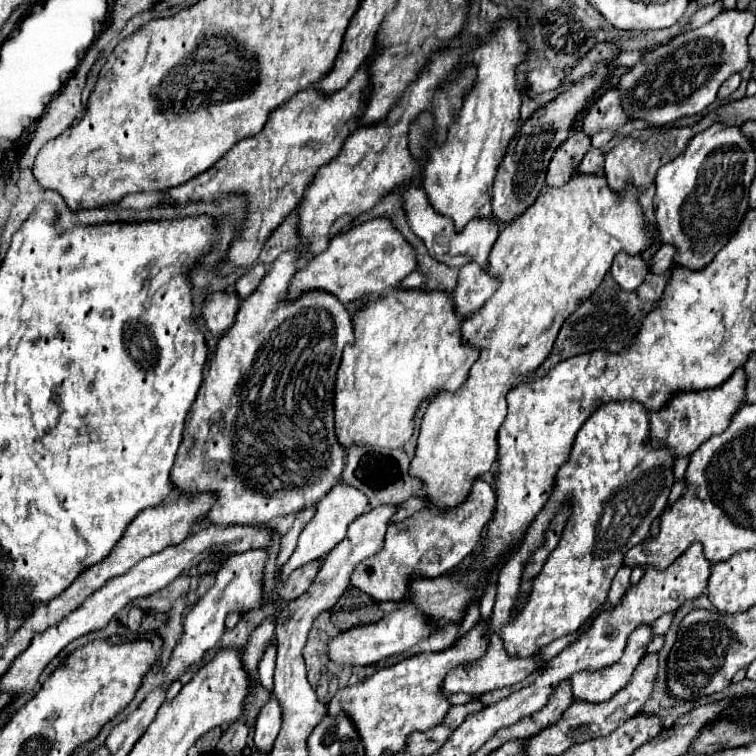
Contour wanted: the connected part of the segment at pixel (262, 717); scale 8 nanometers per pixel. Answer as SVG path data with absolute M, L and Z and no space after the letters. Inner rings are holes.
M270 697L270 701L258 713L258 721L254 729L254 747L260 755L270 755L270 749L280 731L280 723L282 723L280 705L274 701L274 697Z

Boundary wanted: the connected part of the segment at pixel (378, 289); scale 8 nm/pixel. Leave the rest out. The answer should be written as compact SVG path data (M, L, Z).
M370 219L338 233L322 255L308 261L290 283L290 297L308 289L322 289L350 303L366 295L380 295L398 287L412 271L418 269L416 251L396 229L392 219Z

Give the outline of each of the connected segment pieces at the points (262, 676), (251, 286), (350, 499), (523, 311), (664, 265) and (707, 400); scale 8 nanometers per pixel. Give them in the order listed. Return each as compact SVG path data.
M270 645L270 647L266 649L260 665L258 665L258 679L260 679L260 683L264 683L264 687L270 689L270 691L272 691L272 673L274 673L274 669L276 669L277 649L278 647L276 647L276 645Z
M256 263L252 269L248 269L238 281L236 281L236 285L234 285L234 289L236 289L236 293L244 299L244 297L248 297L256 287L258 287L258 283L260 283L260 279L266 275L266 267L262 265L262 263Z
M346 483L334 485L334 489L316 505L316 515L312 517L312 521L310 521L310 523L304 527L304 531L300 533L300 539L298 539L298 545L296 545L292 557L290 557L288 563L280 569L278 581L286 581L286 577L288 577L294 569L298 569L298 567L302 567L302 565L306 565L306 563L310 563L310 561L314 561L314 559L324 557L326 553L330 553L330 549L334 549L334 547L346 537L348 525L350 525L354 519L358 519L362 513L366 513L368 509L370 509L368 497L366 497L366 495L360 495L358 489L354 489L352 485L346 485Z
M574 173L562 187L546 187L530 211L522 213L514 225L508 225L504 231L500 231L488 257L490 273L502 277L500 287L494 297L490 297L480 311L466 317L462 325L462 339L470 345L476 345L480 349L480 357L472 365L466 383L454 395L438 393L432 397L420 425L416 455L410 463L410 475L424 481L430 505L442 505L444 509L458 505L470 491L472 481L490 471L498 451L496 435L506 419L506 393L512 389L518 377L530 375L538 365L542 365L558 337L562 323L598 289L618 251L642 255L656 243L660 243L658 229L646 221L638 203L638 193L630 189L630 193L622 193L622 197L618 197L618 193L606 185L604 173Z
M664 243L652 257L652 273L668 273L674 265L674 253L676 253L674 245Z
M742 367L732 373L732 377L722 383L720 387L706 389L706 391L688 391L688 393L678 393L662 411L650 415L652 423L652 437L656 443L668 443L678 457L694 453L704 441L710 437L722 433L734 413L744 405L742 397L746 397L746 373L742 373Z

